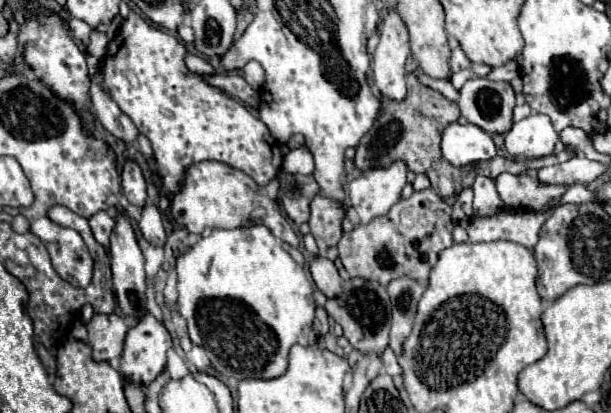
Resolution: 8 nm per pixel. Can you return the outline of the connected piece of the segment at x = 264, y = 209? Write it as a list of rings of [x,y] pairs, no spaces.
[[[200,161],[184,171],[180,191],[174,193],[170,203],[172,217],[186,227],[188,233],[202,233],[204,229],[238,229],[252,225],[266,225],[274,237],[298,247],[300,239],[290,221],[280,213],[278,181],[258,185],[250,175],[220,161]]]

